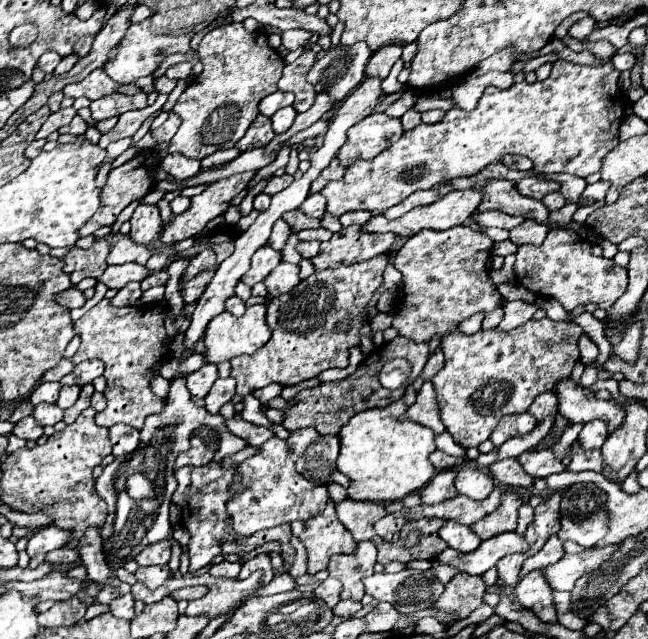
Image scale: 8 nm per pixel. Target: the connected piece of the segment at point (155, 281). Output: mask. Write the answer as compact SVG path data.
M162 270L162 272L158 272L158 274L150 274L150 276L146 276L144 280L142 280L142 292L146 292L148 288L152 288L152 286L160 286L160 284L166 284L166 280L168 280L168 274Z

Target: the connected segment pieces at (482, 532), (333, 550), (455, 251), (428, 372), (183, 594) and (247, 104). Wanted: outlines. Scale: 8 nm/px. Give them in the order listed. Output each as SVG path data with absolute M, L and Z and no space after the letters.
M504 492L498 510L494 510L494 514L488 514L486 518L482 518L478 524L472 524L472 530L482 540L488 540L502 532L514 532L520 504L522 504L520 496L516 496L514 492Z
M332 500L326 504L322 514L306 522L306 530L300 540L308 552L310 576L324 570L334 554L352 554L356 550L352 534L342 526L342 522L338 522Z
M454 226L442 232L436 230L420 230L414 234L396 254L394 266L402 272L402 288L398 290L396 306L394 306L394 320L392 328L398 330L400 336L412 338L414 342L430 342L434 334L444 336L448 330L458 326L462 320L470 318L476 312L492 312L500 306L500 292L496 290L494 282L490 280L486 262L490 258L490 248L494 242L468 226Z
M434 352L430 358L428 358L428 362L426 362L426 366L424 366L424 370L422 370L422 374L414 380L414 390L418 392L420 390L420 386L426 382L426 380L432 380L434 378L434 374L440 370L444 366L444 354L442 352Z
M192 586L192 588L182 588L182 590L176 590L174 594L170 594L170 598L174 598L176 602L180 602L180 600L198 600L198 598L202 598L204 594L206 594L206 586Z
M228 24L210 30L200 40L198 54L204 70L192 84L188 84L170 110L180 116L182 124L168 148L156 150L160 160L164 154L172 152L202 160L216 150L232 148L258 116L258 102L276 90L276 82L284 68L280 54L268 46L266 34L262 30L248 32L242 24Z

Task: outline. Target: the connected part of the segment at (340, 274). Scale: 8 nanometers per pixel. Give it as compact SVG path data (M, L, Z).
M380 254L360 264L314 272L292 292L272 298L268 302L268 326L272 338L252 356L236 356L230 360L232 378L238 382L236 394L246 396L272 382L294 386L328 368L346 368L350 346L360 344L358 330L366 320L366 304L382 284L382 272L388 262L390 258Z

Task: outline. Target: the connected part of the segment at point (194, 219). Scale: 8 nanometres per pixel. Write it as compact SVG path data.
M240 172L210 184L202 194L190 198L190 208L184 214L174 216L174 222L170 222L170 226L164 226L160 242L176 244L184 238L198 236L208 222L226 212L232 198L240 194L252 178L254 172Z

